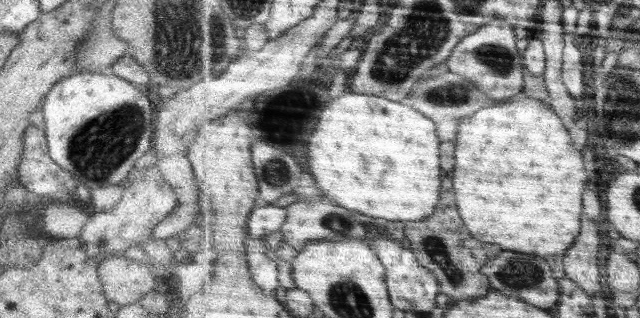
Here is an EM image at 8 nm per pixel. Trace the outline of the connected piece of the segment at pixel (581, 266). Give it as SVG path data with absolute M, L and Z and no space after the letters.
M583 216L583 232L575 246L563 255L567 276L579 283L585 292L593 298L603 288L601 268L599 268L599 250L601 250L600 223L602 220L591 220Z

